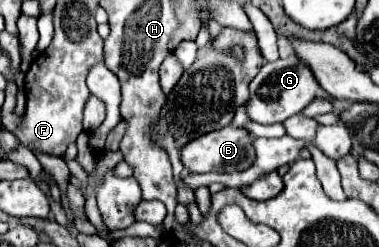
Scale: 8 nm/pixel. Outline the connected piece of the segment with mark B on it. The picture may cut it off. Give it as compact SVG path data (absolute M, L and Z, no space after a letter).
M224 127L214 133L206 133L198 137L198 141L190 141L190 145L184 145L180 149L182 163L190 173L208 173L208 171L242 171L248 169L254 163L254 149L252 149L252 137L242 127Z

